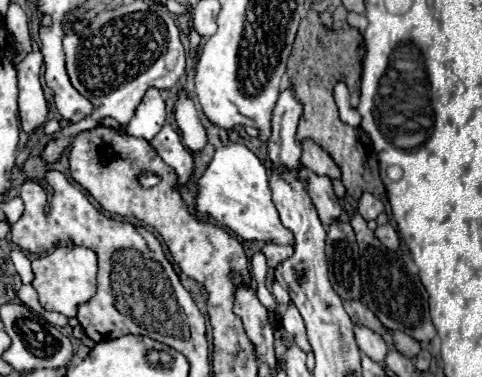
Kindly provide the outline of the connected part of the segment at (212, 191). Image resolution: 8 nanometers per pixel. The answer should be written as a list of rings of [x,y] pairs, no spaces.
[[[228,143],[214,151],[202,177],[196,181],[196,211],[212,217],[232,229],[244,241],[272,241],[278,245],[294,245],[294,235],[280,223],[274,201],[270,197],[268,173],[262,161],[240,143]]]

